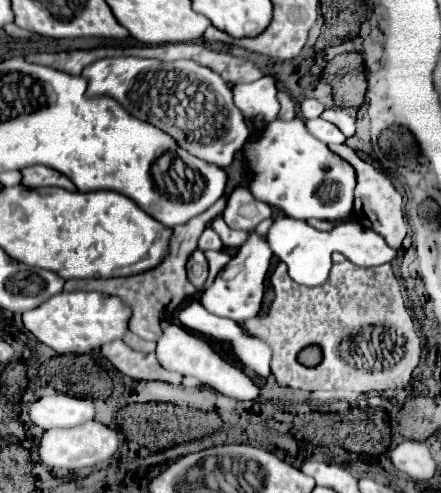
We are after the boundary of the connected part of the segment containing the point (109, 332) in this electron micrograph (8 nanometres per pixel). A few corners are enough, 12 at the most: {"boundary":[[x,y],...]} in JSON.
{"boundary":[[60,292],[22,322],[58,354],[124,336],[128,308],[100,292]]}

